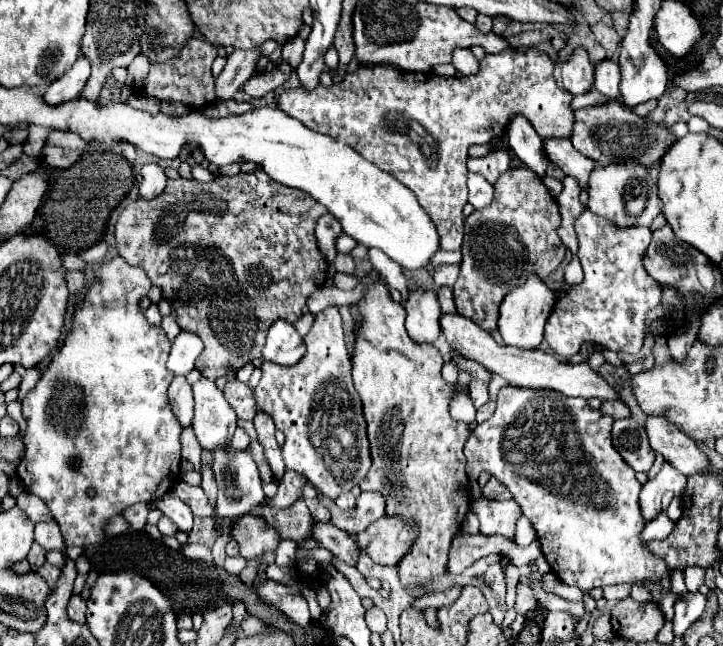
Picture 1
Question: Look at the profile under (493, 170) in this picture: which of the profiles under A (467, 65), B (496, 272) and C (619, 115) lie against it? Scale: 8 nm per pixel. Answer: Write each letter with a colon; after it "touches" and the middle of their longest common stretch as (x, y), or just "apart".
A: apart
B: touches (500, 176)
C: apart

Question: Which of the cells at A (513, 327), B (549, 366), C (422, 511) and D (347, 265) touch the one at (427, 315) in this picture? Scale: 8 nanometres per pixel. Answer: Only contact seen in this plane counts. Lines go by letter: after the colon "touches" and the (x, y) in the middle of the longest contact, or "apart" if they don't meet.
A: apart
B: touches (439, 323)
C: touches (408, 332)
D: apart

